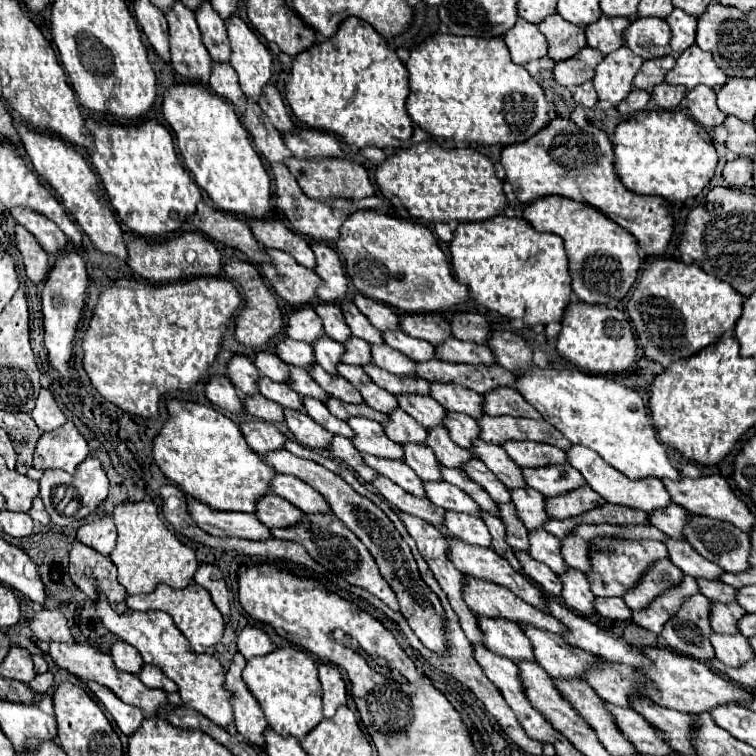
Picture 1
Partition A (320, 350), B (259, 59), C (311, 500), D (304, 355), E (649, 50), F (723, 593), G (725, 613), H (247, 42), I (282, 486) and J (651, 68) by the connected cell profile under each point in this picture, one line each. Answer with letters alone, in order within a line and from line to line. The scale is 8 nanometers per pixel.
A
B H
C I
D
E
F
G
J

